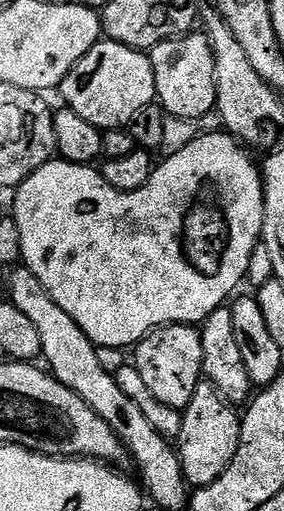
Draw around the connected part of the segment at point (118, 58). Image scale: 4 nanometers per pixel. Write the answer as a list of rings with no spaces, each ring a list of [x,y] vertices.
[[[105,38],[79,58],[59,92],[65,95],[64,103],[72,112],[79,114],[79,118],[87,118],[96,128],[125,128],[143,106],[156,101],[155,70],[144,51]]]

